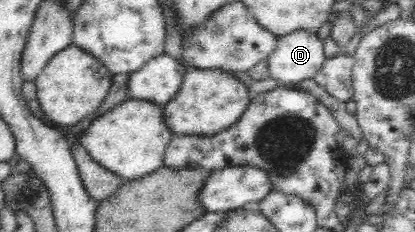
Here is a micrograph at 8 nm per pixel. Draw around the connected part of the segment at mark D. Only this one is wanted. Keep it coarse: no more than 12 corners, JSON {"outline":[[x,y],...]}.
{"outline":[[303,30],[279,37],[266,59],[278,86],[312,78],[323,41]]}

